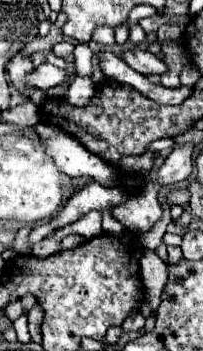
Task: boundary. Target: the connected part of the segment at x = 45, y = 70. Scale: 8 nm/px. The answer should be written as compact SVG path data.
M42 63L40 67L36 67L30 75L28 75L28 81L32 87L38 87L42 91L50 89L50 87L56 87L56 85L62 85L64 81L68 79L68 73L66 69L60 69L56 65L50 65L50 63Z

